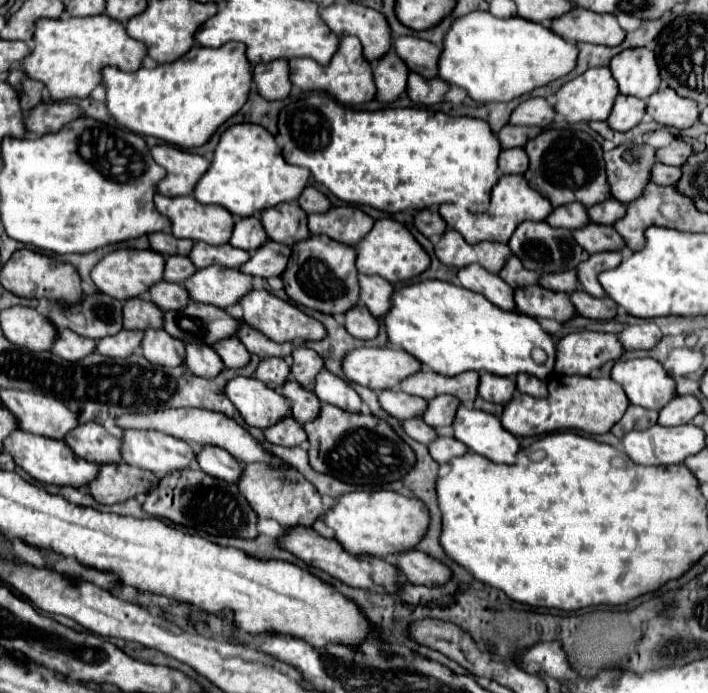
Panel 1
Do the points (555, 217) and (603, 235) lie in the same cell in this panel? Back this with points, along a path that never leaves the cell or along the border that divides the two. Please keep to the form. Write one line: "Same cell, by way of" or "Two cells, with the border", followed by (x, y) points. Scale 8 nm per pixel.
Two cells, with the border (573, 231), (576, 230), (576, 228), (583, 228), (585, 226), (585, 223), (590, 223), (591, 221)

